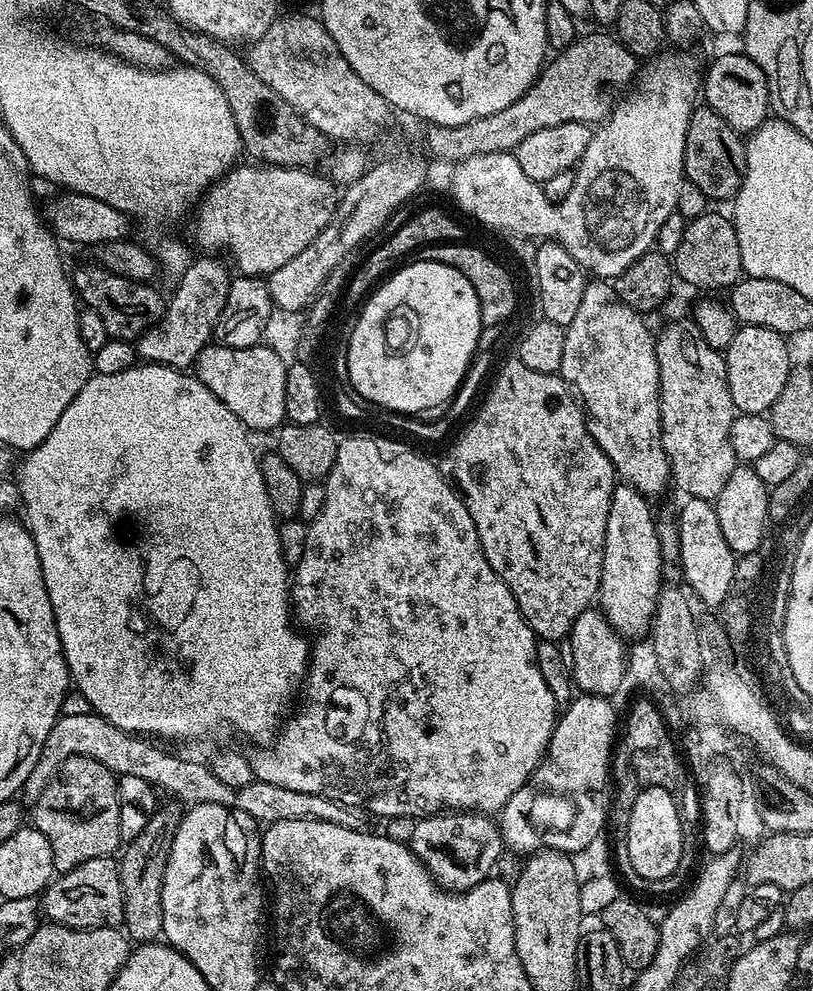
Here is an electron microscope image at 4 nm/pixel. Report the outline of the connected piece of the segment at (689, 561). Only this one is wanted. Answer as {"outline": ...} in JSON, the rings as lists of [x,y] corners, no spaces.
{"outline":[[[691,498],[683,502],[685,504],[678,508],[678,538],[682,546],[680,555],[682,580],[697,601],[700,599],[706,607],[716,610],[721,607],[730,592],[738,557],[726,543],[726,538],[722,535],[722,526],[718,526],[715,503],[711,500]]]}

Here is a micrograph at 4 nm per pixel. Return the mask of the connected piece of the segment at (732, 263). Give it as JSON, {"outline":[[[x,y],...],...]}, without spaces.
{"outline":[[[715,210],[706,211],[685,223],[681,245],[672,261],[675,275],[696,288],[726,290],[743,277],[736,228],[725,213],[722,215]]]}

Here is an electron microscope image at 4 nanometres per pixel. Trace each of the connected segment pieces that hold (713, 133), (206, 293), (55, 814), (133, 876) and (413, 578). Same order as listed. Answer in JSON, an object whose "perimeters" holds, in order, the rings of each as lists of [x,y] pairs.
{"perimeters":[[[[693,107],[690,122],[686,130],[686,150],[684,151],[684,175],[709,202],[716,200],[731,201],[736,191],[742,186],[746,170],[745,141],[741,133],[735,132],[713,108]]],[[[204,254],[199,258],[201,260],[193,259],[175,281],[176,289],[173,290],[172,297],[167,297],[158,326],[146,329],[135,339],[134,347],[141,361],[188,370],[195,365],[200,351],[213,339],[216,323],[226,306],[226,294],[230,294],[234,276],[229,265],[220,261],[223,259],[212,254]]],[[[71,756],[31,805],[31,823],[50,842],[52,867],[57,873],[74,870],[90,858],[112,856],[121,847],[118,830],[117,775],[102,762],[85,756]]],[[[161,803],[157,807],[150,822],[146,822],[146,827],[142,829],[142,834],[138,834],[138,838],[127,841],[118,856],[122,882],[122,906],[124,907],[122,928],[129,941],[132,942],[155,941],[164,931],[162,882],[166,878],[166,862],[170,858],[170,846],[174,846],[174,834],[178,830],[182,815],[179,803],[168,803],[172,804]]],[[[348,436],[345,440],[343,437],[337,443],[334,466],[323,481],[326,490],[326,502],[322,502],[322,510],[318,514],[318,518],[314,518],[308,524],[304,553],[294,566],[294,575],[290,580],[290,607],[295,619],[305,629],[317,628],[316,640],[314,636],[310,644],[308,674],[304,678],[298,707],[283,721],[282,727],[277,731],[268,747],[263,750],[256,750],[254,754],[251,753],[252,774],[255,779],[266,782],[270,786],[283,786],[286,790],[298,790],[298,794],[318,794],[322,798],[330,798],[334,802],[344,804],[347,808],[363,810],[365,813],[367,813],[366,811],[373,812],[376,816],[423,818],[425,816],[435,816],[437,812],[445,810],[482,812],[485,814],[499,813],[500,809],[506,806],[506,802],[510,802],[510,798],[514,798],[514,794],[518,794],[518,790],[522,790],[522,786],[528,781],[532,771],[540,764],[540,759],[544,756],[544,751],[548,749],[548,743],[554,734],[554,726],[558,719],[558,705],[554,694],[550,694],[550,686],[546,686],[546,678],[542,678],[542,670],[538,670],[538,662],[536,661],[538,637],[526,622],[524,615],[518,610],[518,602],[512,591],[506,586],[506,582],[502,582],[502,578],[493,570],[490,562],[486,562],[482,542],[478,538],[478,530],[474,526],[474,518],[470,518],[470,510],[466,510],[463,500],[460,499],[460,493],[449,483],[441,469],[440,472],[422,453],[415,452],[414,449],[407,448],[406,445],[399,444],[396,440],[383,440],[380,436]]]]}

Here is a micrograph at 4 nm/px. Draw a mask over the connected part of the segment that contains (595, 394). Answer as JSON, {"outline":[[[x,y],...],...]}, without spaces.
{"outline":[[[592,278],[589,279],[586,290],[582,294],[582,303],[578,306],[578,311],[574,314],[574,322],[570,322],[564,328],[564,337],[566,338],[566,347],[562,350],[562,366],[559,375],[564,377],[564,383],[572,389],[573,393],[578,397],[579,403],[582,405],[587,419],[590,421],[588,429],[594,438],[594,442],[598,442],[598,446],[606,454],[606,458],[610,458],[610,462],[616,468],[617,477],[623,483],[628,484],[632,488],[636,488],[643,496],[655,498],[667,484],[670,484],[672,471],[668,465],[666,458],[666,450],[662,446],[662,434],[660,433],[660,375],[658,374],[658,358],[656,357],[656,341],[654,332],[648,329],[648,324],[643,315],[635,312],[630,306],[626,306],[622,302],[622,298],[618,298],[615,287],[607,279]]]}

